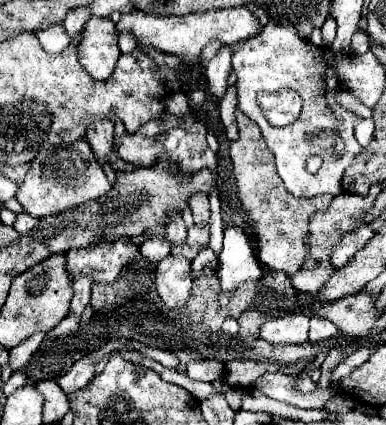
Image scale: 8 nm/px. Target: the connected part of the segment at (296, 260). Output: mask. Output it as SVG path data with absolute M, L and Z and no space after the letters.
M237 110L237 124L239 124L239 140L231 142L231 162L233 162L233 176L237 180L237 198L249 218L251 234L259 248L259 260L275 272L295 274L299 266L303 264L303 258L307 254L305 250L305 238L307 238L307 222L309 218L325 210L329 202L333 200L331 194L323 194L317 198L295 198L291 196L283 180L279 180L279 174L275 170L275 158L263 144L263 136L259 132L259 126L247 116L243 116Z

